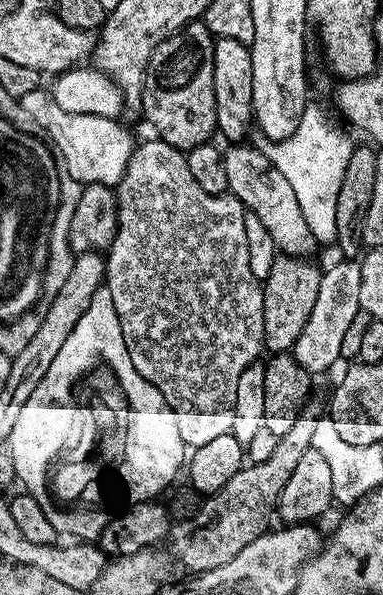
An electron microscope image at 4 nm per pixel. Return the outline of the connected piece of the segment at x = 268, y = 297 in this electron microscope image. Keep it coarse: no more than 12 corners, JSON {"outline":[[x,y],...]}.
{"outline":[[278,255],[262,286],[263,346],[290,353],[320,292],[321,268]]}

